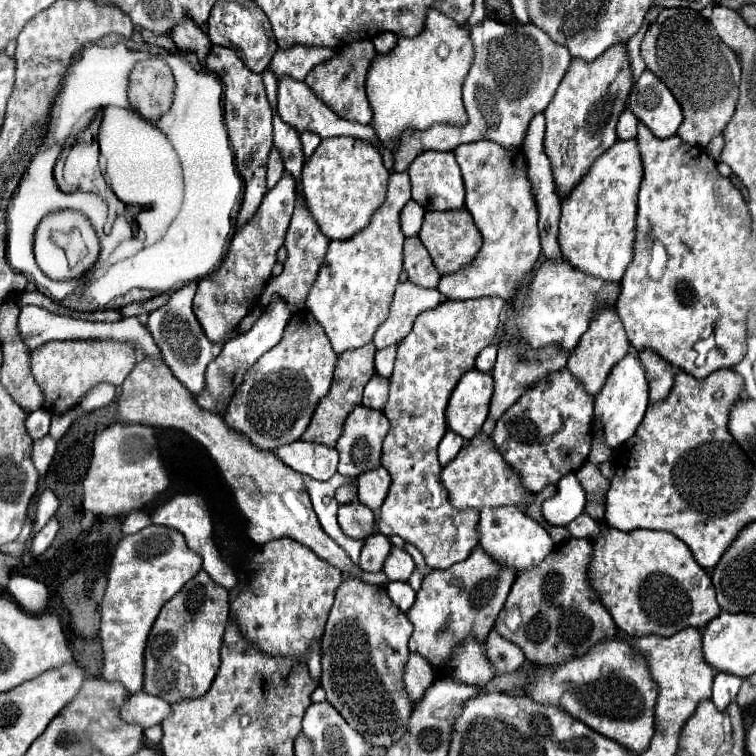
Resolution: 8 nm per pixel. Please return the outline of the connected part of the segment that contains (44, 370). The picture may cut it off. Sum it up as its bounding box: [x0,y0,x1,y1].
[31,340,135,414]

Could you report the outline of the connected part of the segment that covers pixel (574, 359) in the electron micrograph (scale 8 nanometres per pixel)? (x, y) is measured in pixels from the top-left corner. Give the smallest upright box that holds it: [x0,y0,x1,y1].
[567,308,629,394]

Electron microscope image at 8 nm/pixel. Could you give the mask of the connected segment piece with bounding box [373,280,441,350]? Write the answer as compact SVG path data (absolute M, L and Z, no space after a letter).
M409 280L399 282L395 296L393 296L393 302L391 302L389 316L377 328L375 338L373 338L373 344L377 346L377 350L387 348L391 344L399 344L411 332L415 318L421 312L431 310L439 304L441 304L439 290L413 286L413 282L409 282Z

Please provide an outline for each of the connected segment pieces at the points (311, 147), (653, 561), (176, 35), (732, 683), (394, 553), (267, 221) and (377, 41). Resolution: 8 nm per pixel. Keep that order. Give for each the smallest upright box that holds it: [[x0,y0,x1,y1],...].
[[301,132,321,160],[589,524,721,638],[171,20,211,62],[713,672,741,710],[383,548,415,580],[193,174,295,342],[373,32,397,54]]

